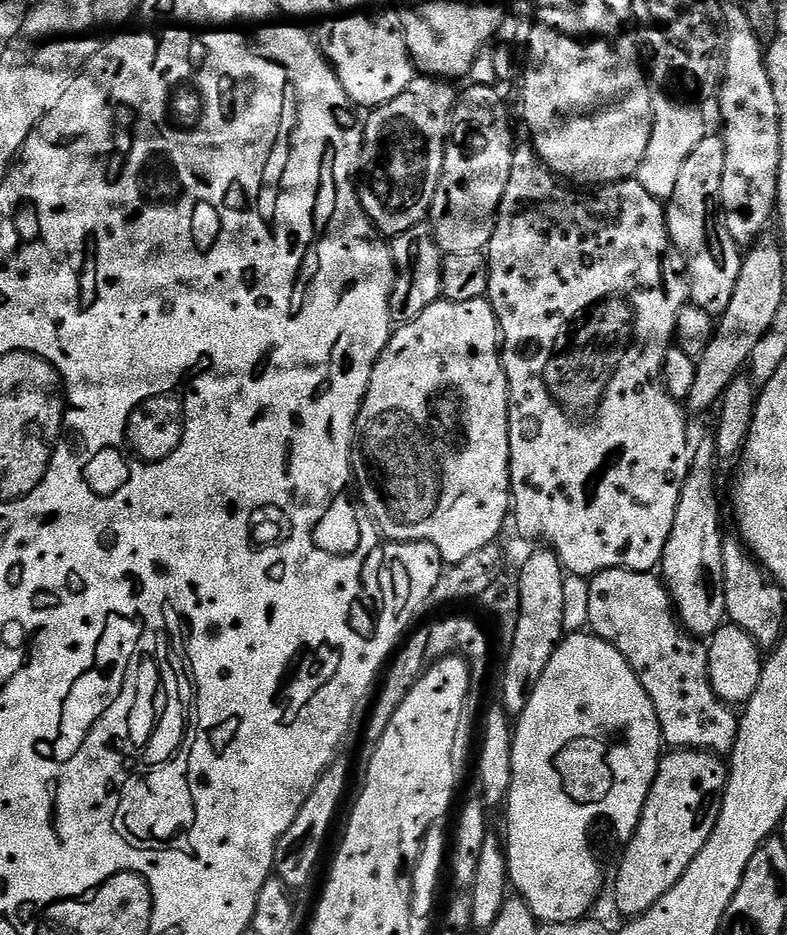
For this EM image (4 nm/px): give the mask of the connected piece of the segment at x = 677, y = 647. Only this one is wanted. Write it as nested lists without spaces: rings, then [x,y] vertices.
[[[615,568],[591,577],[588,580],[588,589],[590,590],[588,628],[591,635],[605,640],[610,646],[614,646],[614,650],[618,650],[618,654],[622,654],[622,658],[626,658],[626,662],[642,682],[650,702],[654,702],[663,743],[672,750],[731,753],[740,725],[737,713],[732,713],[735,711],[720,700],[718,694],[714,694],[708,669],[708,644],[682,630],[663,579],[655,571],[635,572]]]

